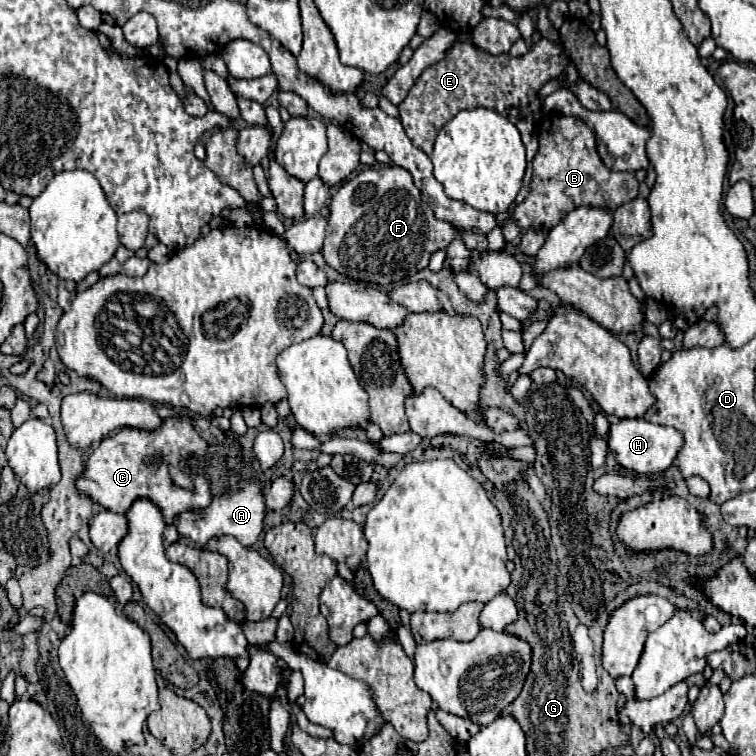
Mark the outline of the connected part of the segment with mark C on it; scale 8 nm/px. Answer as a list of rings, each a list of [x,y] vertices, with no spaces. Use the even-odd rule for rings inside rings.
[[[165,419],[163,425],[157,429],[157,431],[139,431],[139,429],[123,429],[119,431],[117,435],[111,435],[111,437],[105,437],[101,441],[101,445],[91,453],[91,457],[87,459],[87,465],[83,469],[81,475],[77,475],[75,479],[75,487],[79,491],[81,497],[89,497],[93,503],[99,503],[101,507],[109,509],[109,511],[115,511],[115,513],[125,513],[133,499],[137,497],[147,497],[147,499],[153,499],[153,503],[157,503],[163,513],[165,513],[165,519],[167,519],[167,529],[165,529],[165,540],[167,543],[175,543],[178,540],[178,532],[173,527],[173,517],[179,515],[181,511],[185,509],[199,509],[199,507],[207,507],[209,505],[209,499],[211,499],[211,489],[209,489],[209,483],[205,479],[204,473],[186,465],[185,455],[189,453],[195,453],[195,455],[203,455],[207,449],[207,443],[195,433],[195,429],[191,427],[189,419],[183,419],[183,421],[175,421],[175,419]],[[159,463],[173,463],[173,465],[181,465],[184,463],[184,468],[191,473],[193,481],[195,481],[195,489],[193,491],[187,491],[187,489],[179,489],[179,487],[173,487],[171,479],[169,479],[169,471],[167,469],[159,469]]]

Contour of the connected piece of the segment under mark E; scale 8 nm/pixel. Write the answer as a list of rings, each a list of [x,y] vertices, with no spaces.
[[[547,39],[535,43],[533,49],[523,57],[511,57],[509,53],[491,55],[483,49],[473,47],[471,43],[455,41],[441,61],[421,73],[405,101],[399,105],[399,115],[405,133],[415,147],[431,155],[437,131],[453,115],[457,115],[457,111],[487,107],[505,113],[513,107],[527,107],[533,99],[537,99],[539,89],[547,81],[559,77],[565,71],[565,63],[567,57],[563,47]]]

